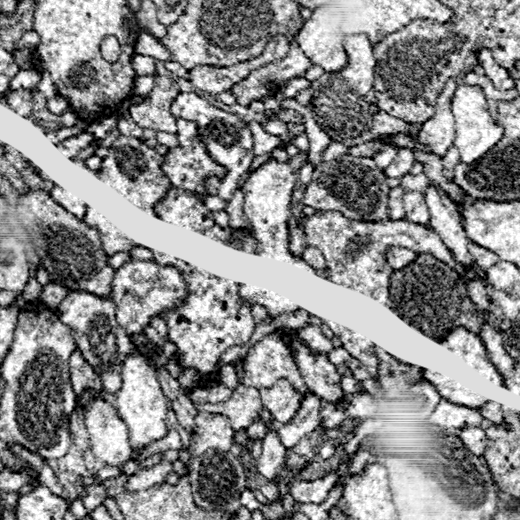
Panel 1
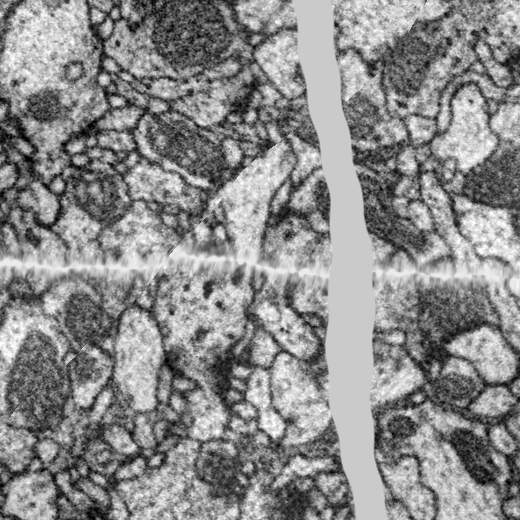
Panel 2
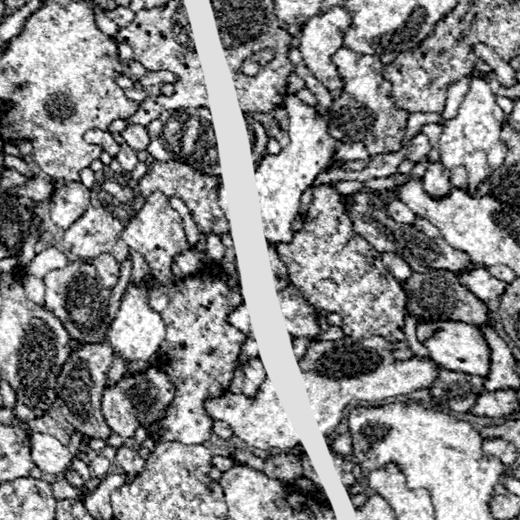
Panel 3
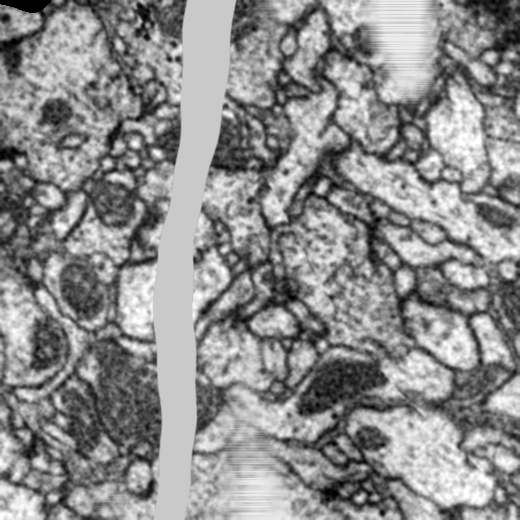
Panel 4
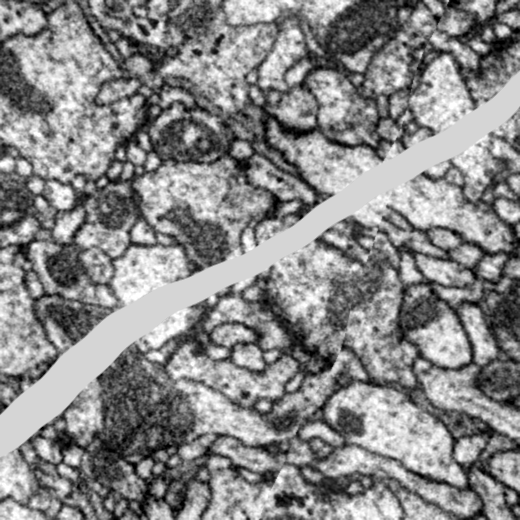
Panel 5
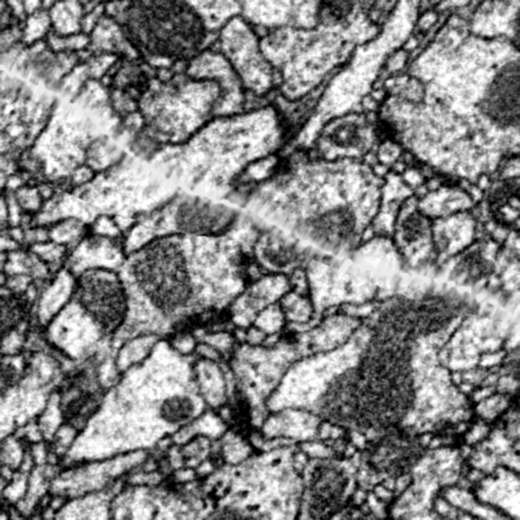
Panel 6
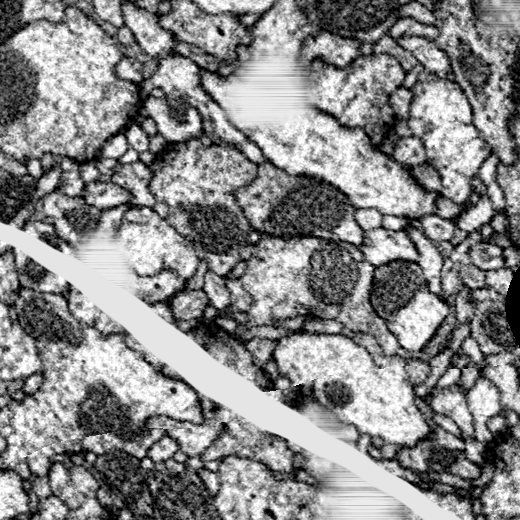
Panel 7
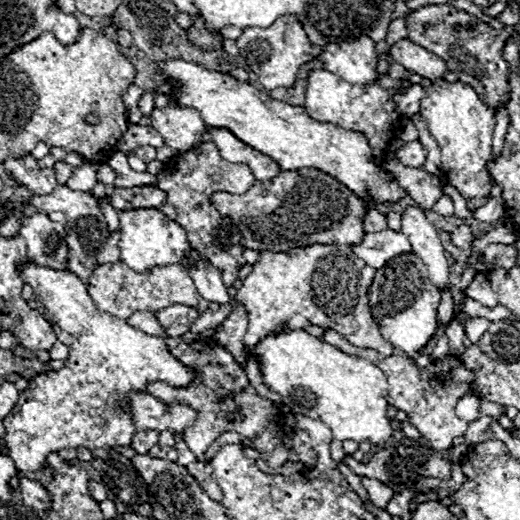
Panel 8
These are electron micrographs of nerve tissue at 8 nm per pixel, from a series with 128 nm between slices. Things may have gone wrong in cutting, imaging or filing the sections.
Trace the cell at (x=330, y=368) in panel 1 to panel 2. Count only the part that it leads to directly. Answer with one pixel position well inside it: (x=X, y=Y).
(x=270, y=308)

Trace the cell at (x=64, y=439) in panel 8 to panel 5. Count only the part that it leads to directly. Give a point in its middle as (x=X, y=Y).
(x=130, y=402)

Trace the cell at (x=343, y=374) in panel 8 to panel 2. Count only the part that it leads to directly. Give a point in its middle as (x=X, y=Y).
(x=470, y=482)

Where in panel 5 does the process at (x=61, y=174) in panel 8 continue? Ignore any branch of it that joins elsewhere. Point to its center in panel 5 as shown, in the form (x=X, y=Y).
(x=4, y=219)

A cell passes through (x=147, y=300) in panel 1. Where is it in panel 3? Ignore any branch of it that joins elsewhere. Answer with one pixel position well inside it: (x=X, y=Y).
(x=109, y=270)

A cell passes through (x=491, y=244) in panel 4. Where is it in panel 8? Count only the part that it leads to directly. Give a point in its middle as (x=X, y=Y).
(x=274, y=128)

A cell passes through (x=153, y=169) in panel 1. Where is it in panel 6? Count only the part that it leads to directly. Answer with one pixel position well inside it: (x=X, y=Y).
(x=413, y=237)

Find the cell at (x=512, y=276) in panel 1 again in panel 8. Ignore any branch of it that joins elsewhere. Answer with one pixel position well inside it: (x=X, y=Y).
(x=376, y=250)

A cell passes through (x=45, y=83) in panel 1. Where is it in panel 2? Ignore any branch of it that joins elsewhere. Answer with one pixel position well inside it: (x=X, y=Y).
(x=0, y=112)

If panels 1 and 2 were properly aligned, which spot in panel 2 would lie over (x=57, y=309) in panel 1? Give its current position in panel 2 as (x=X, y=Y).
(x=47, y=307)

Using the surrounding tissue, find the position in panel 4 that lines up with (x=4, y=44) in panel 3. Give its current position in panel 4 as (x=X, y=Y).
(x=16, y=44)

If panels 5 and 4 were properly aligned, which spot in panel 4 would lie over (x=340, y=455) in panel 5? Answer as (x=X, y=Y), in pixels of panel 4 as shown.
(x=349, y=463)

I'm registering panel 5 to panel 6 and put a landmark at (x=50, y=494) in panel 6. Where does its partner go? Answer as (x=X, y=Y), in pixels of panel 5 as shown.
(x=468, y=501)

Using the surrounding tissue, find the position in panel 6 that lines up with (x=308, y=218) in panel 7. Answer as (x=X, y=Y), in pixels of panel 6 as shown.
(x=207, y=221)

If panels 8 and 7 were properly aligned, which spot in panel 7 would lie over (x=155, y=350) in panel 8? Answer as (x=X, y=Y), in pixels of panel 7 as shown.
(x=136, y=366)

